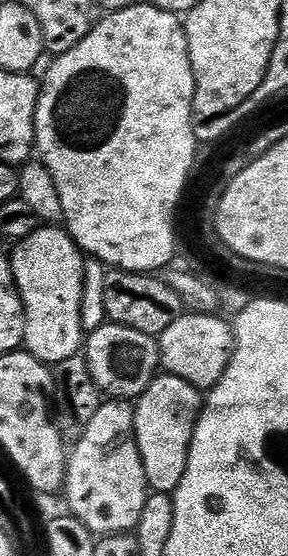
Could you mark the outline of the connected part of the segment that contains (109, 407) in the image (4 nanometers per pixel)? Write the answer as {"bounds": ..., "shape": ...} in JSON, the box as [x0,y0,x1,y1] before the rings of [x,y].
{"bounds":[64,400,152,536],"shape":[[[106,400],[103,401],[102,407],[96,412],[96,416],[88,423],[85,423],[82,439],[78,443],[73,443],[72,449],[68,454],[66,464],[66,484],[64,487],[64,495],[66,494],[66,502],[70,505],[69,513],[75,518],[79,518],[85,526],[96,536],[126,536],[131,532],[137,531],[140,524],[141,513],[144,512],[146,499],[150,497],[152,491],[146,483],[144,476],[144,460],[140,456],[140,448],[138,447],[138,437],[134,431],[134,406],[126,400]]]}

